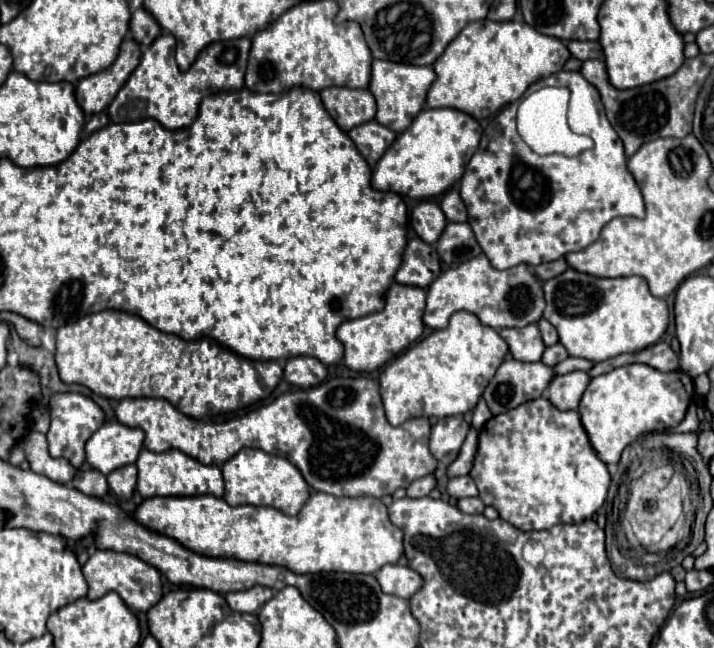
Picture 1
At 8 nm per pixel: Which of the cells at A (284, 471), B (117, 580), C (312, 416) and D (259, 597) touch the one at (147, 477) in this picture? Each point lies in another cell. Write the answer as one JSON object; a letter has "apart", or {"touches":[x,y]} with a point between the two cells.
{"A":{"touches":[223,481]},"B":"apart","C":{"touches":[182,452]},"D":"apart"}

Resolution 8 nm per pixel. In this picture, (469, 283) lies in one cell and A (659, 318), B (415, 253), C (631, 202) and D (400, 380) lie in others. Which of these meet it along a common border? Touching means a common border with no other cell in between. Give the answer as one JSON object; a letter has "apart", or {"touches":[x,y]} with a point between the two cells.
{"A":{"touches":[544,299]},"B":{"touches":[436,278]},"C":{"touches":[506,268]},"D":{"touches":[473,314]}}

